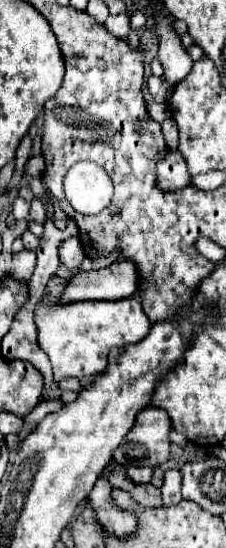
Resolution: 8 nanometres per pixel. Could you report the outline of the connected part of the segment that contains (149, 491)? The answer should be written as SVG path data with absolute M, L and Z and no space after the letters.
M124 473L124 489L132 495L134 501L140 501L144 507L158 507L162 505L160 489L154 485L134 485L128 475Z

